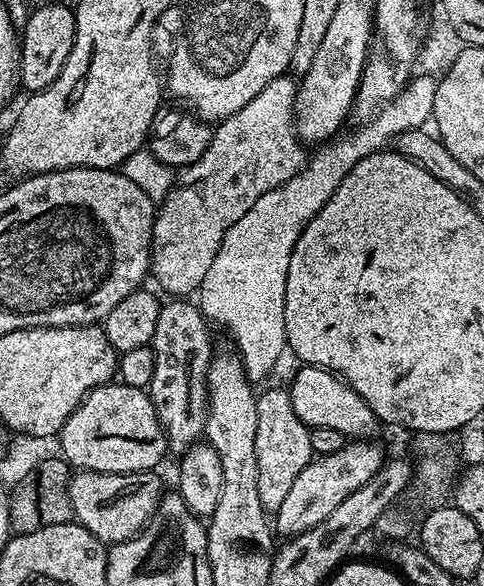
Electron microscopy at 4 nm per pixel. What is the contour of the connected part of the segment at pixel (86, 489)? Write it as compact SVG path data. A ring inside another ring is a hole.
M154 470L128 474L75 471L70 477L70 501L74 520L107 546L131 540L150 521L152 514L158 509L158 501L164 495L158 474Z

